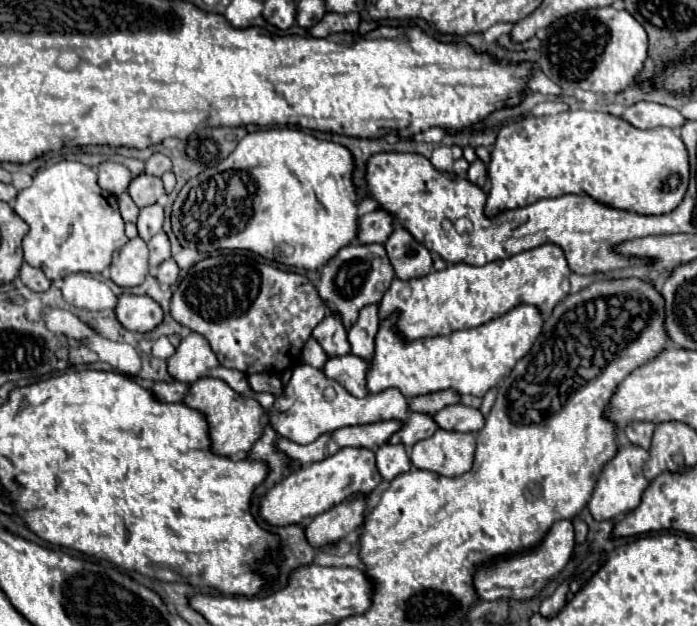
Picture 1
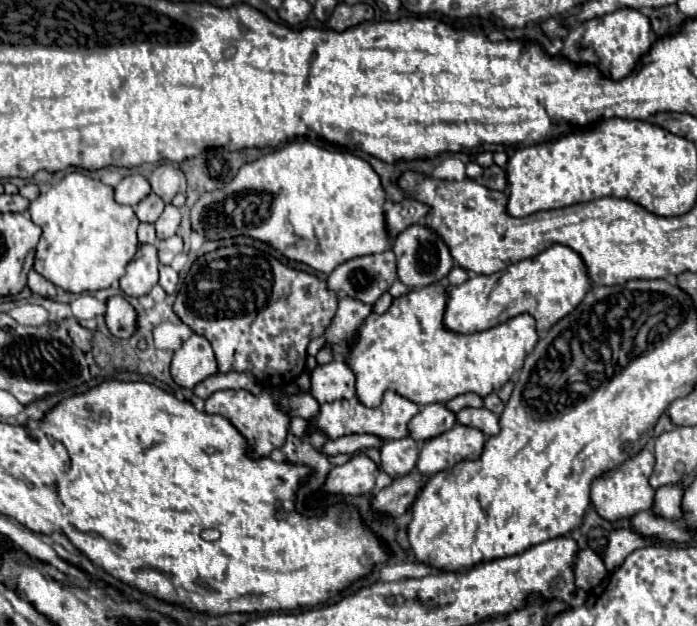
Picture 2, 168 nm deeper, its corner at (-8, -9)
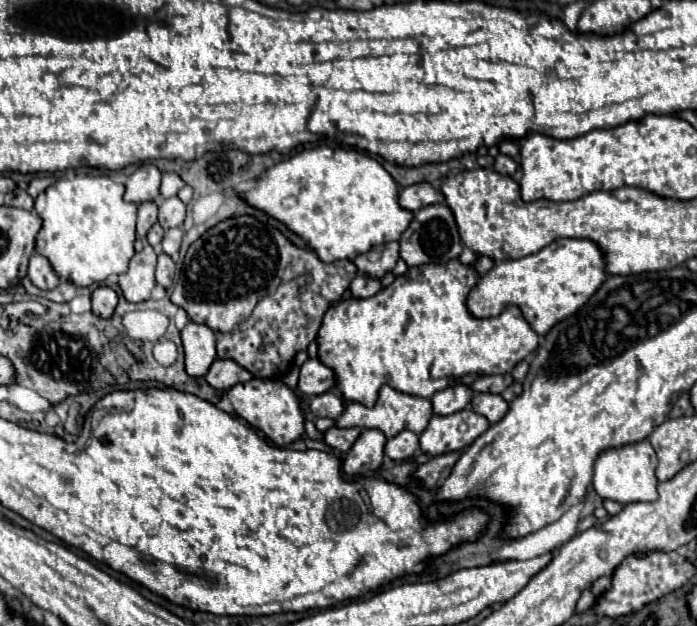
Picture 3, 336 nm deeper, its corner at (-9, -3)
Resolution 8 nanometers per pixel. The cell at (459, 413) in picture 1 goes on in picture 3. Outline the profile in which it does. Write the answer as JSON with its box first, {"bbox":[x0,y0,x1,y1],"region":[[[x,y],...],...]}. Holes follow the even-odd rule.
{"bbox":[471,393,509,423],"region":[[[475,393],[471,399],[471,409],[479,415],[485,415],[489,423],[497,423],[501,417],[505,417],[509,403],[495,393]]]}

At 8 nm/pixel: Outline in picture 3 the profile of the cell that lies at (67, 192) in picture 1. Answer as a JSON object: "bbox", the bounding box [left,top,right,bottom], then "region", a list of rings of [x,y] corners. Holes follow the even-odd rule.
{"bbox":[35,169,137,287],"region":[[[68,169],[56,174],[55,183],[35,199],[35,209],[43,219],[35,251],[51,261],[59,277],[81,287],[101,283],[113,273],[125,273],[135,253],[137,221],[137,205],[123,201],[125,187],[105,173],[93,174],[86,169]]]}

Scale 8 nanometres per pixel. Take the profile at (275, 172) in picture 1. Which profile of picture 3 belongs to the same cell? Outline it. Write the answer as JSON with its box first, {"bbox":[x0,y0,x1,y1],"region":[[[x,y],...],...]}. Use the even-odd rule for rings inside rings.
{"bbox":[243,147,413,261],"region":[[[315,147],[299,151],[259,177],[255,189],[243,193],[253,207],[283,221],[309,243],[321,261],[353,259],[373,245],[399,241],[413,213],[399,205],[397,181],[369,155],[349,147]]]}

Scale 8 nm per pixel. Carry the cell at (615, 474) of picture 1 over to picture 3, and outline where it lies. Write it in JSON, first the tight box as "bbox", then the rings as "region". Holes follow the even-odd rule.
{"bbox":[593,439,657,505],"region":[[[647,439],[629,443],[623,447],[613,447],[603,451],[593,469],[593,487],[603,499],[613,499],[623,505],[637,503],[637,501],[655,501],[657,499],[657,455]]]}

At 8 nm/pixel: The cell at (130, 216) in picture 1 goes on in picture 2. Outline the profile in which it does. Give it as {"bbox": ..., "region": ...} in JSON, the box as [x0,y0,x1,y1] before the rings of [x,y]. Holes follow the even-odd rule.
{"bbox":[138,223,156,243],"region":[[[140,223],[140,227],[138,227],[138,241],[140,241],[140,243],[156,243],[154,225],[150,225],[150,223]]]}

